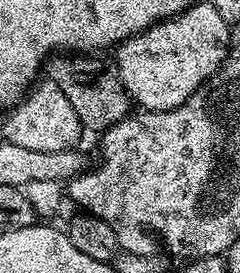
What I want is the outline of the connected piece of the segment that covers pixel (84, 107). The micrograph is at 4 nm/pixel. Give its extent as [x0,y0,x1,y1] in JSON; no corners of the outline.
[46,52,134,131]

